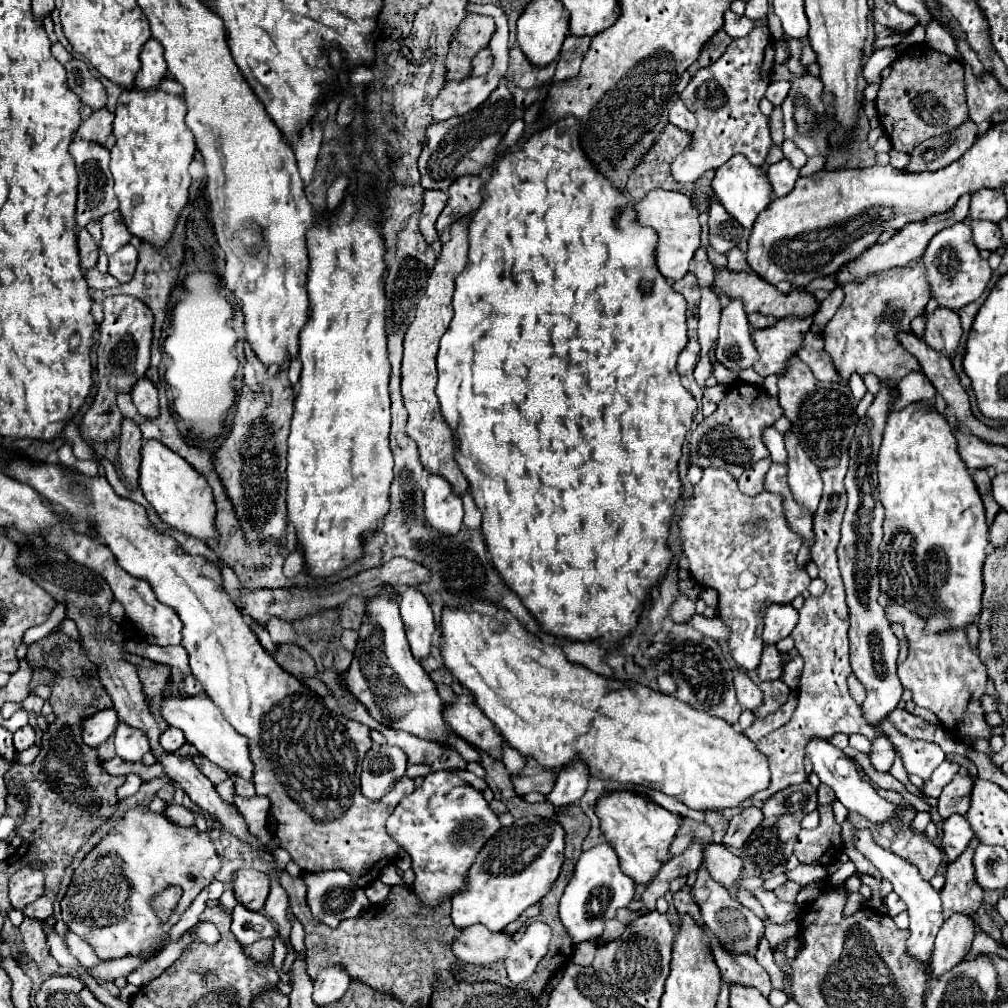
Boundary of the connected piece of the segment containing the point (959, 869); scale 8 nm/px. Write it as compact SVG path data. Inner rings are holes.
M974 838L966 852L948 864L946 884L940 890L944 918L950 918L952 914L976 916L976 910L982 906L984 890L976 884L972 868L972 856L978 844L980 842Z

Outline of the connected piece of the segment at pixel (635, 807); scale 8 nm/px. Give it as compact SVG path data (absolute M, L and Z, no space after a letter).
M630 790L610 792L608 796L598 798L596 816L600 818L600 830L606 834L608 844L620 858L622 872L634 878L636 884L648 884L656 876L660 866L670 860L668 848L680 826L678 816L658 806L650 798Z

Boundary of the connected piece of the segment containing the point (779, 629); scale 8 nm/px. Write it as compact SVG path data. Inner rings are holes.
M772 604L764 616L764 644L776 644L778 640L786 638L794 630L796 622L798 610L792 604Z

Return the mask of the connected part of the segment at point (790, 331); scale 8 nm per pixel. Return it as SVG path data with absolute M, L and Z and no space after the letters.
M812 316L802 320L778 320L770 328L752 330L752 340L758 350L758 360L752 368L762 378L770 374L782 374L786 360L798 352L802 338L810 326Z

